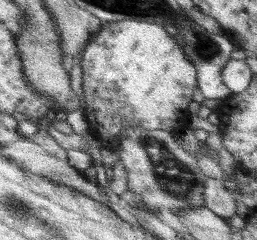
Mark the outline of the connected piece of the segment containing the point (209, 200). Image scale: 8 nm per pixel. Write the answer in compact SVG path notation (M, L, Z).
M206 178L202 198L205 207L226 220L235 216L239 209L233 190L227 189L225 184L219 180Z

